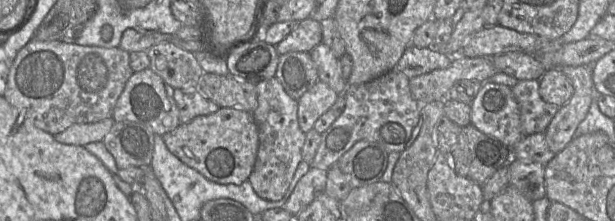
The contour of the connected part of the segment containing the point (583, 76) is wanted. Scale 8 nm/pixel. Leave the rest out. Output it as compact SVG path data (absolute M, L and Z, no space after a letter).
M591 66L560 68L570 80L574 92L571 99L559 107L544 132L546 143L554 154L562 151L575 137L575 130L586 117L593 100L596 99Z

